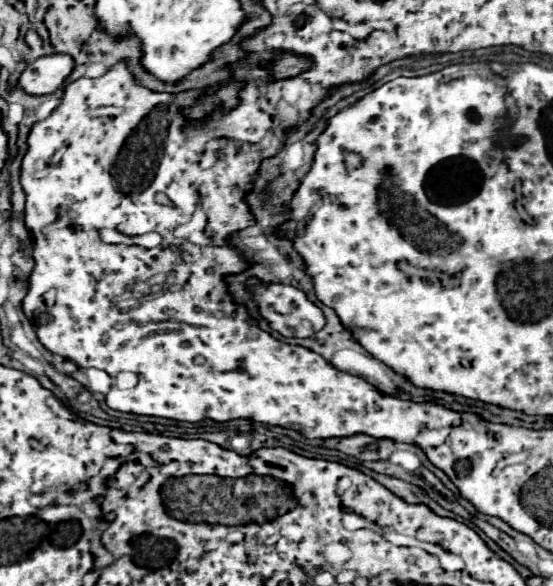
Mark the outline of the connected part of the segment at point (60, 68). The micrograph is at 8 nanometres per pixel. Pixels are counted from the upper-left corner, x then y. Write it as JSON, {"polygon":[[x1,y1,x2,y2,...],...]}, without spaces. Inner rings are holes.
{"polygon":[[64,54,42,56,26,66,26,70,18,78,18,86,30,96,52,94,64,84,72,68,74,64,70,56,64,56]]}

